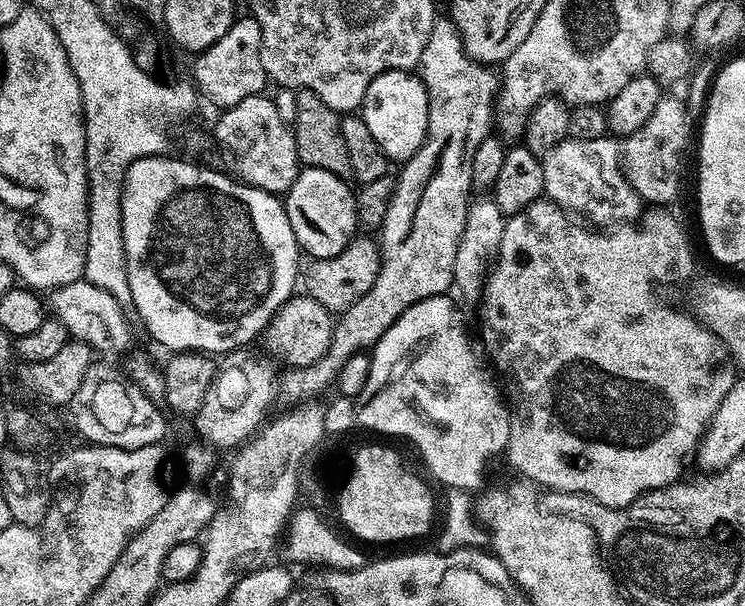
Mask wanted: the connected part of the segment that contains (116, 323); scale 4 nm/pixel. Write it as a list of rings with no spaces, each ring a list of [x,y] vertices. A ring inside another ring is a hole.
[[[78,279],[70,282],[66,286],[55,289],[51,293],[52,304],[50,300],[50,312],[55,319],[60,320],[68,331],[69,337],[74,340],[86,342],[97,353],[100,352],[124,352],[132,344],[132,328],[128,325],[125,309],[121,308],[120,303],[110,294],[106,294],[106,290],[102,290],[98,286],[94,286],[86,279]]]

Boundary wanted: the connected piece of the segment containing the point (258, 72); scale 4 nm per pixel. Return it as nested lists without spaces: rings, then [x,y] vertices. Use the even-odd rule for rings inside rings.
[[[250,14],[241,15],[230,26],[230,30],[226,30],[226,34],[214,42],[214,46],[199,53],[195,60],[196,65],[192,68],[196,75],[195,87],[203,99],[205,96],[210,103],[217,104],[220,110],[242,102],[242,98],[261,95],[265,91],[264,84],[269,83],[262,66],[262,30]]]

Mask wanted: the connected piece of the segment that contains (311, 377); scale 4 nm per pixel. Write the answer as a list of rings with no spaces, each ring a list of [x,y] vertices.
[[[438,18],[432,27],[430,38],[426,42],[426,50],[422,50],[422,58],[419,67],[424,68],[422,79],[424,89],[428,95],[428,133],[422,142],[422,146],[409,160],[403,161],[400,177],[394,180],[390,206],[386,210],[386,218],[378,232],[380,245],[380,273],[374,282],[374,286],[354,306],[350,306],[345,312],[339,313],[338,323],[334,330],[334,338],[330,344],[330,350],[321,360],[314,362],[314,366],[305,368],[293,368],[285,371],[282,376],[282,388],[289,392],[292,398],[312,398],[324,387],[335,381],[338,370],[346,358],[350,358],[355,352],[368,350],[376,341],[394,326],[396,319],[410,306],[422,302],[431,296],[443,296],[454,284],[452,271],[454,270],[454,254],[458,254],[458,246],[464,222],[470,193],[474,185],[470,174],[470,162],[474,158],[474,150],[478,150],[478,142],[490,134],[488,128],[492,124],[492,104],[497,103],[498,93],[502,85],[499,75],[496,76],[491,67],[485,66],[469,56],[464,44],[460,41],[460,35],[451,19]]]

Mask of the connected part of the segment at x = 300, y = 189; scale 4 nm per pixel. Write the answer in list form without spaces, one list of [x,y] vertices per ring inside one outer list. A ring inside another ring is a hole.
[[[301,167],[282,203],[290,218],[299,251],[309,252],[312,260],[325,260],[342,254],[344,247],[357,235],[356,198],[349,181],[339,180],[328,170]]]

